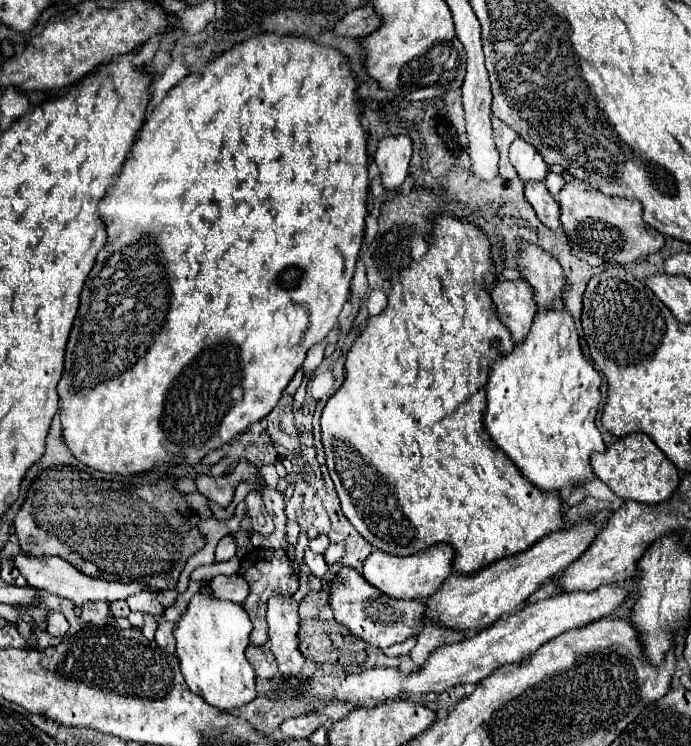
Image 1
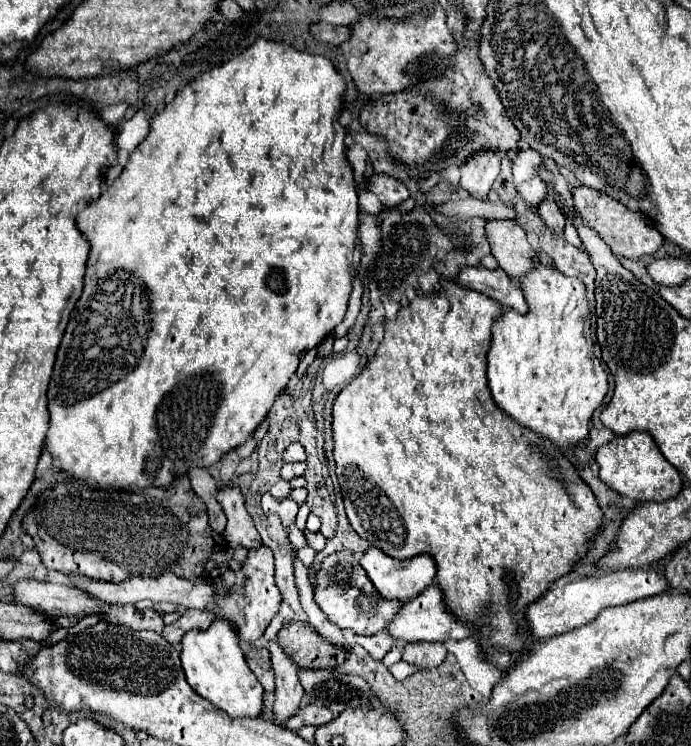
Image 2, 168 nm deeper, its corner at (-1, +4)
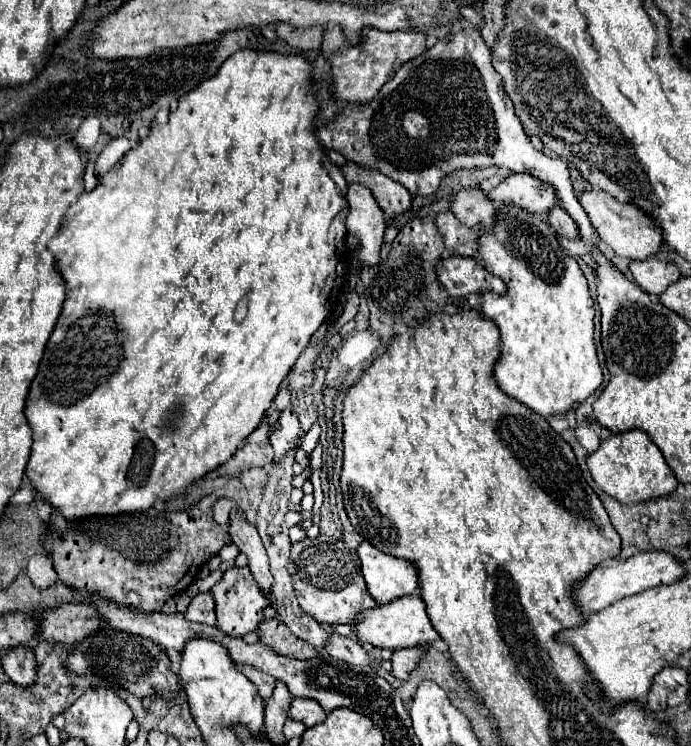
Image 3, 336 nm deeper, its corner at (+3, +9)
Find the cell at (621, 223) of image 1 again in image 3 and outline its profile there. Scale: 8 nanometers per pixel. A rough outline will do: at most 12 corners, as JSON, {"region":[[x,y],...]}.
{"region":[[602,190],[580,204],[622,258],[646,260],[662,230],[636,206]]}

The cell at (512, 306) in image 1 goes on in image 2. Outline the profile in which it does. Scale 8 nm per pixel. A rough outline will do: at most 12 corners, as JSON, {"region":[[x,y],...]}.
{"region":[[462,267],[456,283],[528,313],[520,283],[502,269]]}

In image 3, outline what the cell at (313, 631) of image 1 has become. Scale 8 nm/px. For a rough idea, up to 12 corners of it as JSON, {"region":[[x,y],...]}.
{"region":[[278,618],[256,628],[260,642],[280,656],[310,660],[318,654]]}

